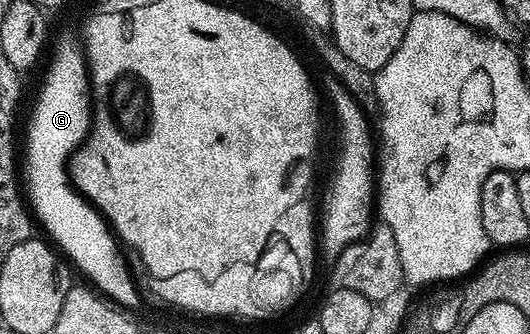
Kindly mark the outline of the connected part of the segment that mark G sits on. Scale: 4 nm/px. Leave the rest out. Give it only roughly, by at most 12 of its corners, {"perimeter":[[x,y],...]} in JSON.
{"perimeter":[[63,32],[27,128],[25,192],[62,255],[139,304],[107,221],[69,179],[90,127],[86,53]]}

